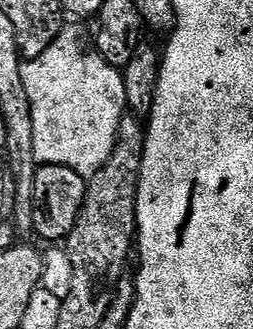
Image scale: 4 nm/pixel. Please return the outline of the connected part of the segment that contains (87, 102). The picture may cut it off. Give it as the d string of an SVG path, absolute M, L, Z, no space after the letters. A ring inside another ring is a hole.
M64 25L58 36L41 52L41 56L28 58L20 68L29 106L32 109L33 156L44 166L73 168L81 177L90 179L109 160L119 135L119 125L128 109L123 75L111 66L83 39L75 26Z

